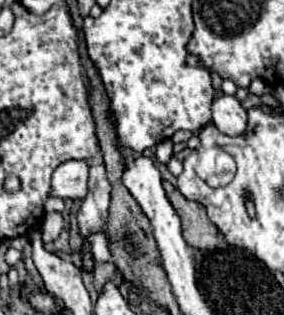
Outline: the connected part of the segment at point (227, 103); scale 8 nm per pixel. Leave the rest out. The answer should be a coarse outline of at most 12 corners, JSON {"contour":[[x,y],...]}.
{"contour":[[235,96],[213,100],[213,124],[229,136],[245,132],[247,110]]}

